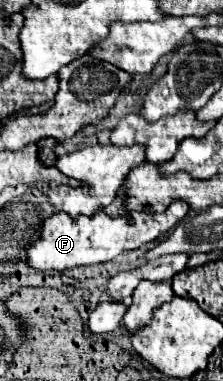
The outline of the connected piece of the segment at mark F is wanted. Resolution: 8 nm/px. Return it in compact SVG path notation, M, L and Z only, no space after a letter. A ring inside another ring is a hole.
M172 202L172 206L168 206L168 210L162 214L130 212L130 214L120 214L118 218L112 218L106 212L100 212L92 218L78 218L76 222L72 222L68 214L54 214L44 220L38 238L30 244L26 252L26 264L40 272L46 272L46 270L62 272L76 266L108 262L124 250L134 250L146 242L162 238L188 214L188 210L190 208L186 202Z

